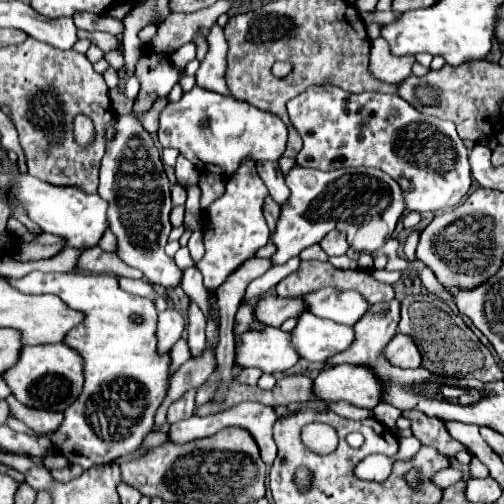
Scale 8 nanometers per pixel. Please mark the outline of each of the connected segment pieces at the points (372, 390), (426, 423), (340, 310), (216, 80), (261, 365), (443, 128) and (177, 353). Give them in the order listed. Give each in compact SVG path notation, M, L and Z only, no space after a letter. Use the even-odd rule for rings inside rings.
M338 365L324 369L312 383L312 393L324 403L348 401L354 407L374 409L382 399L380 381L370 369Z
M404 411L402 413L406 419L410 419L410 429L414 433L414 437L420 439L422 445L434 447L438 453L444 453L446 457L454 457L458 451L468 451L464 445L460 445L460 441L452 439L444 421L428 417L420 411Z
M332 287L308 293L302 297L302 301L306 305L306 311L314 313L316 317L324 317L342 325L354 325L370 307L360 293Z
M212 25L207 37L209 45L208 55L200 63L200 69L196 71L196 85L220 95L232 95L226 81L226 49L228 44L220 25Z
M276 327L254 329L236 335L234 363L242 369L258 367L264 373L282 373L296 365L298 353L290 347L290 333ZM282 369L282 371L276 371Z
M316 85L288 101L288 115L304 141L296 157L300 167L322 171L340 167L382 169L404 189L408 211L452 209L470 189L468 149L452 121L424 115L398 95L350 93L334 85Z
M180 339L180 341L172 347L170 357L172 357L172 373L170 373L170 377L172 377L172 375L180 369L180 365L182 365L182 363L186 363L186 361L190 359L190 349L188 349L188 343L186 343L184 339Z

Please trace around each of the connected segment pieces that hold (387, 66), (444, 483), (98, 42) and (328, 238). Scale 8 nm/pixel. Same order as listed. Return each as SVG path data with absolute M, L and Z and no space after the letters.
M376 39L371 43L370 61L368 71L372 77L384 81L384 83L402 83L412 69L414 57L396 57L390 53L388 43L384 39Z
M450 467L450 469L442 469L442 471L438 471L436 475L432 475L432 483L436 485L436 487L448 487L448 485L454 485L458 479L462 477L462 473L460 473L460 469L456 469L456 467Z
M78 29L78 37L80 39L90 39L92 45L100 47L102 51L110 51L116 47L116 37L110 35L110 33L100 33L100 31L84 31L84 29Z
M332 231L332 233L324 235L324 239L320 241L320 247L322 247L330 257L332 257L332 255L346 255L346 251L348 251L346 233Z

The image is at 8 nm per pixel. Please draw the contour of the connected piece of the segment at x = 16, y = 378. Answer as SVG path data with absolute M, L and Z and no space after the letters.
M64 343L52 345L34 345L22 347L16 365L4 371L2 379L14 393L14 397L34 409L48 409L48 411L64 411L68 405L76 401L82 391L84 377L82 377L82 359L80 355L66 347Z

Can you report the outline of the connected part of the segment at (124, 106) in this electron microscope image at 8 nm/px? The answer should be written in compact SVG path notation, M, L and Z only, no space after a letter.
M115 87L109 91L111 99L111 107L119 115L128 114L128 111L132 109L134 99L128 99L123 95L118 87Z

